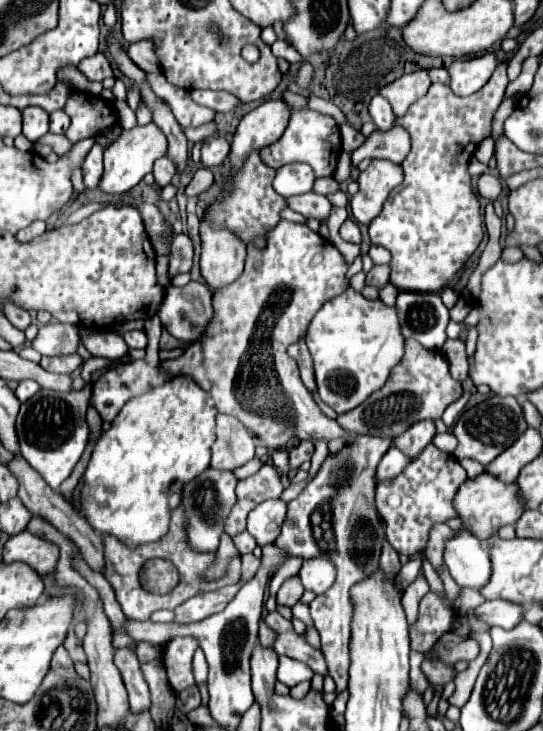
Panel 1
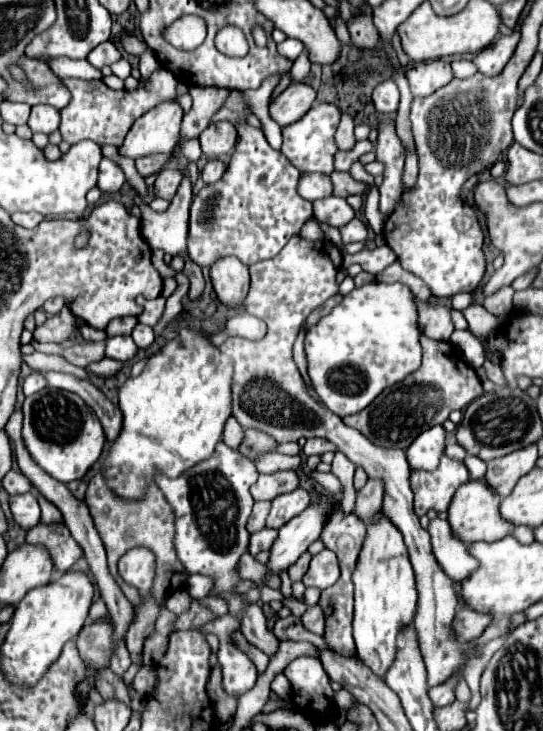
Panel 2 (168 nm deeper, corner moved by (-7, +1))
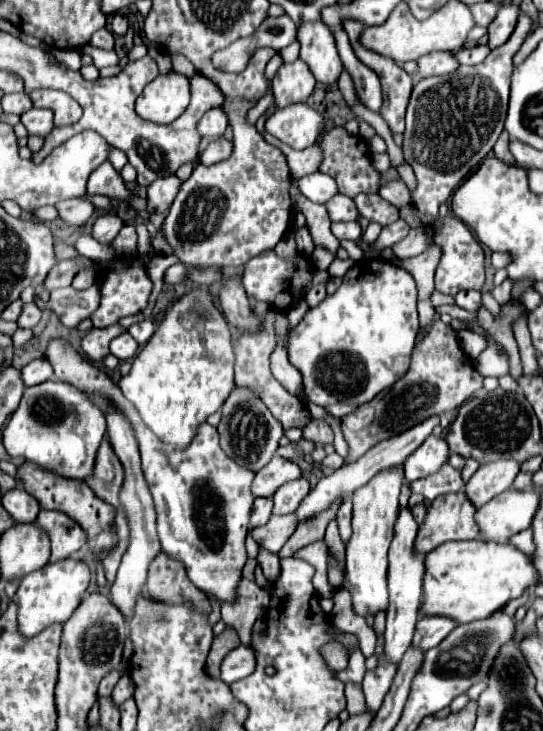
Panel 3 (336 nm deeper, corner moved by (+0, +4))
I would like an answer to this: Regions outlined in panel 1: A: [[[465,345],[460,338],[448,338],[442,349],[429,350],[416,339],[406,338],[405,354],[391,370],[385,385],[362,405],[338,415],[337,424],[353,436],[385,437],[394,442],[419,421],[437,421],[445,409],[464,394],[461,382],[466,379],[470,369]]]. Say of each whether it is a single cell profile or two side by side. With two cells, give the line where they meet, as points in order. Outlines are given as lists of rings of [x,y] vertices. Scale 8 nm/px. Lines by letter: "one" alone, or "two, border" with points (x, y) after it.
A: two, border (440, 349), (447, 361), (449, 372), (460, 382)

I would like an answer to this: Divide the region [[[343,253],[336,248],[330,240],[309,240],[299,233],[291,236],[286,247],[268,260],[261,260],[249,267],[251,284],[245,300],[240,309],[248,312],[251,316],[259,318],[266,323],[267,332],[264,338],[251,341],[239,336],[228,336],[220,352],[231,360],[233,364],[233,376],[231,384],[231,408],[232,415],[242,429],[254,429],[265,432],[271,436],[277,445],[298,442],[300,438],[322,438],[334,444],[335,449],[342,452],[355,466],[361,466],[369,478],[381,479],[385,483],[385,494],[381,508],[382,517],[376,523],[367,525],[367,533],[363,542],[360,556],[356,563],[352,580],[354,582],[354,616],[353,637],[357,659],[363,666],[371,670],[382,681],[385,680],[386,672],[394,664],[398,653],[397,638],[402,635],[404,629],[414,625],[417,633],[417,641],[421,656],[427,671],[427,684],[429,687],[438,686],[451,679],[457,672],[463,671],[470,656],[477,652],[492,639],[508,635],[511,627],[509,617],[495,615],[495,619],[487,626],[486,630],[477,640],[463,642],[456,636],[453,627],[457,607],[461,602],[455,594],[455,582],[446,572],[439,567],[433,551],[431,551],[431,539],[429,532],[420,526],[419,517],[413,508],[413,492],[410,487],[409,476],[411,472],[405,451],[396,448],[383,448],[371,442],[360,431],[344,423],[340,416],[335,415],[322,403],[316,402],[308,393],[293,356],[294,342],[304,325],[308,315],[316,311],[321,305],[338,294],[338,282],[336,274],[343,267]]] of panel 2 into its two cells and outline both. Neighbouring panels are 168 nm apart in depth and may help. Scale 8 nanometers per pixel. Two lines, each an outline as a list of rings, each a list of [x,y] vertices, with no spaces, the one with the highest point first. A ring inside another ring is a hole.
[[[298,233],[291,236],[277,256],[250,265],[251,284],[240,309],[263,320],[268,329],[266,336],[259,340],[228,336],[219,346],[220,352],[233,364],[232,415],[242,429],[265,432],[277,445],[298,442],[300,438],[328,440],[356,467],[361,466],[369,478],[381,479],[385,483],[381,512],[402,533],[408,549],[418,591],[413,625],[427,671],[427,684],[429,687],[438,686],[463,671],[470,656],[492,639],[508,635],[511,621],[509,617],[495,615],[477,640],[463,642],[456,636],[453,622],[461,602],[455,594],[455,582],[435,560],[429,532],[420,526],[419,517],[414,512],[409,482],[411,468],[405,451],[378,446],[360,431],[345,424],[340,416],[314,400],[300,376],[292,353],[294,342],[308,315],[338,294],[336,274],[343,267],[343,255],[330,240],[314,242]]]
[[[383,515],[376,524],[369,523],[367,525],[367,533],[352,580],[354,582],[354,621],[352,628],[357,659],[375,676],[384,681],[386,672],[394,664],[398,653],[397,638],[402,635],[404,629],[413,625],[417,610],[418,591],[412,563],[410,563],[408,549],[406,549],[402,533]]]

